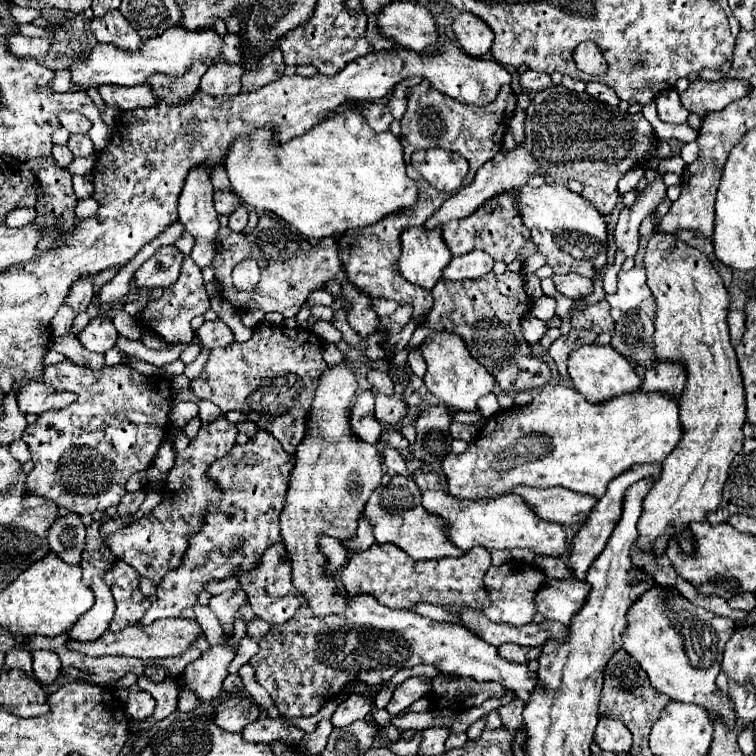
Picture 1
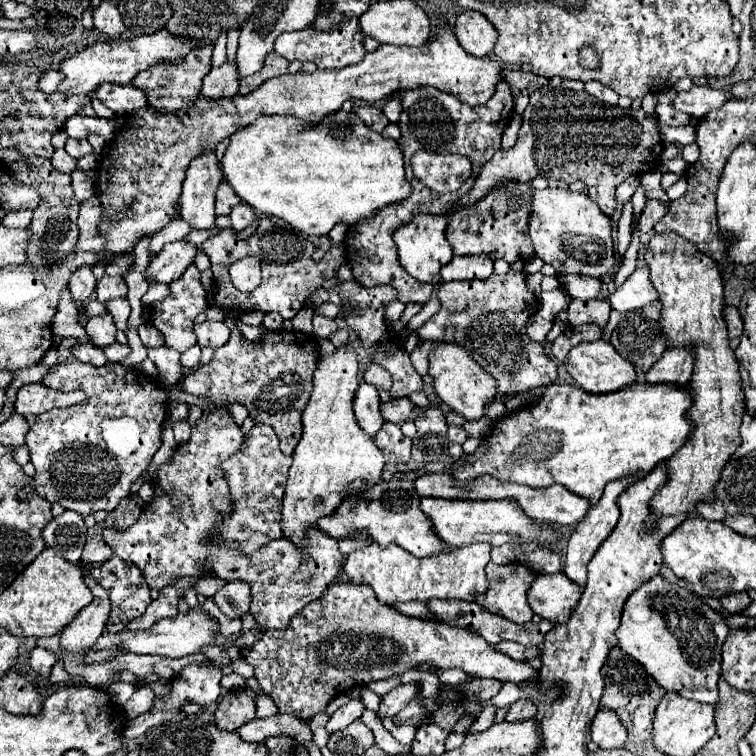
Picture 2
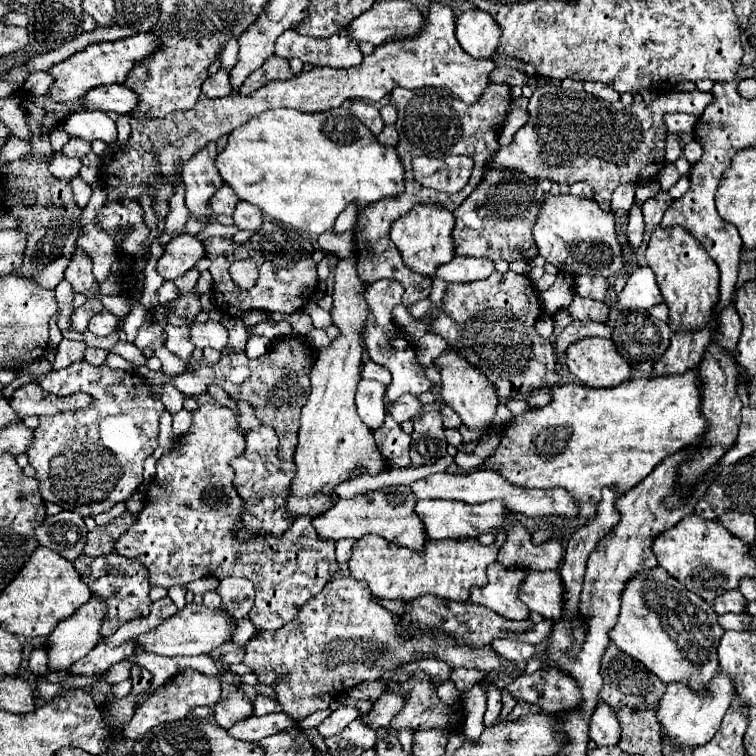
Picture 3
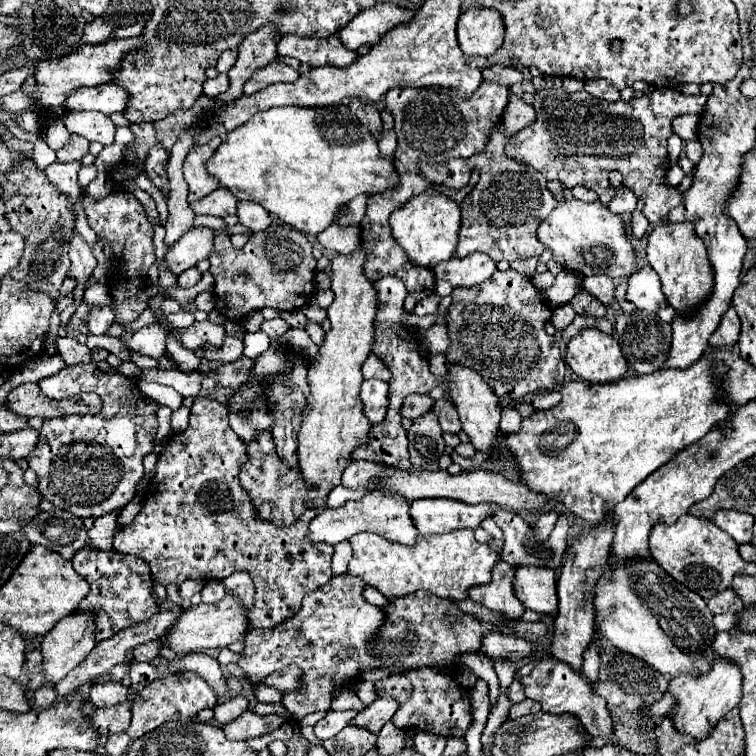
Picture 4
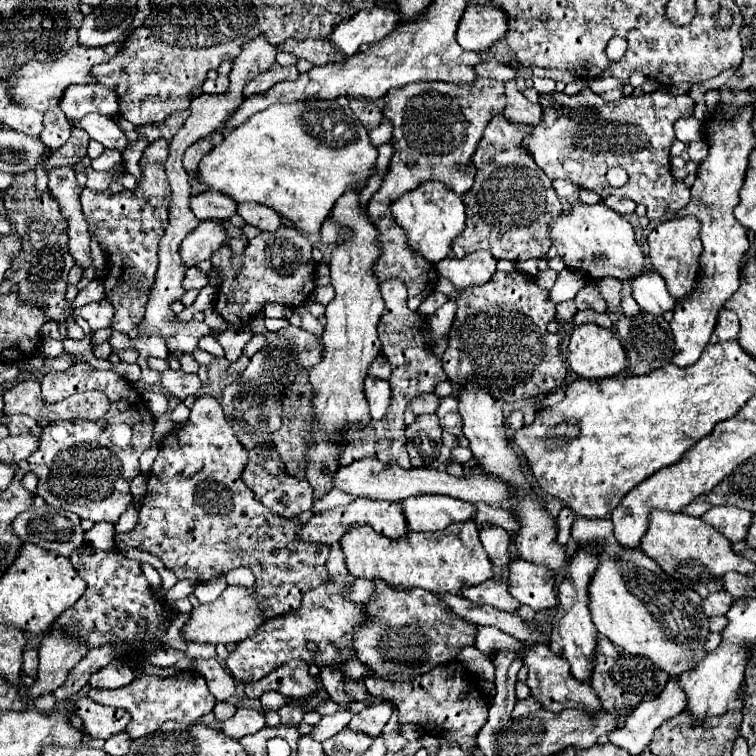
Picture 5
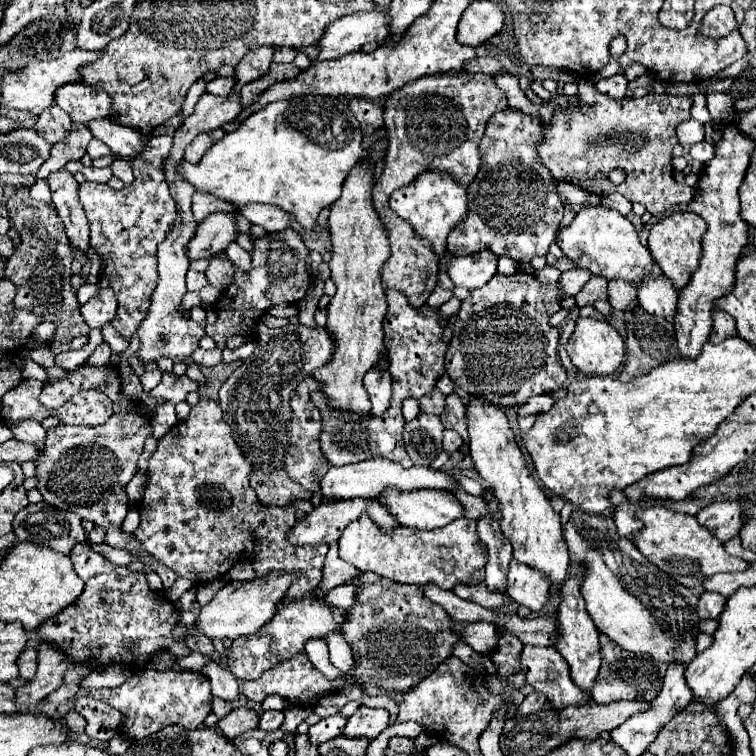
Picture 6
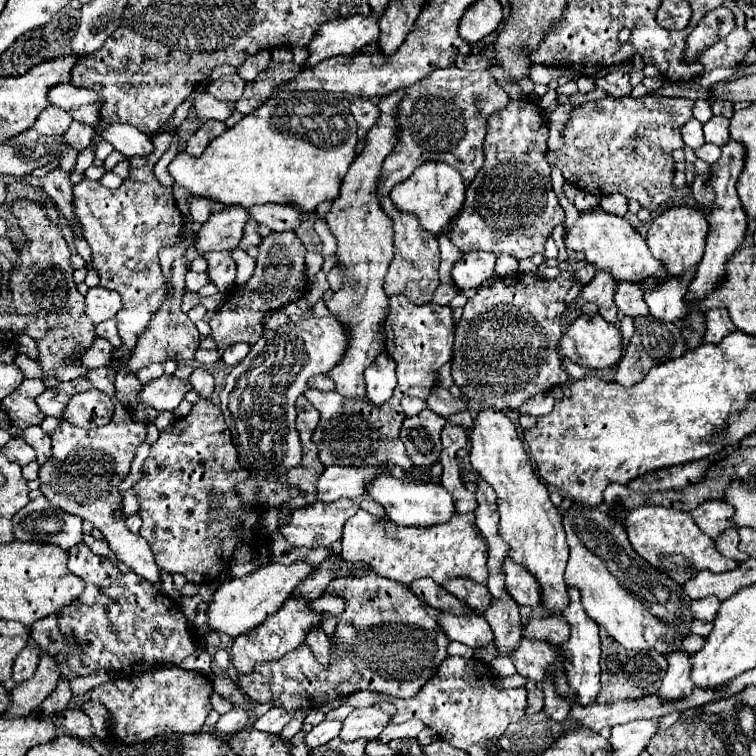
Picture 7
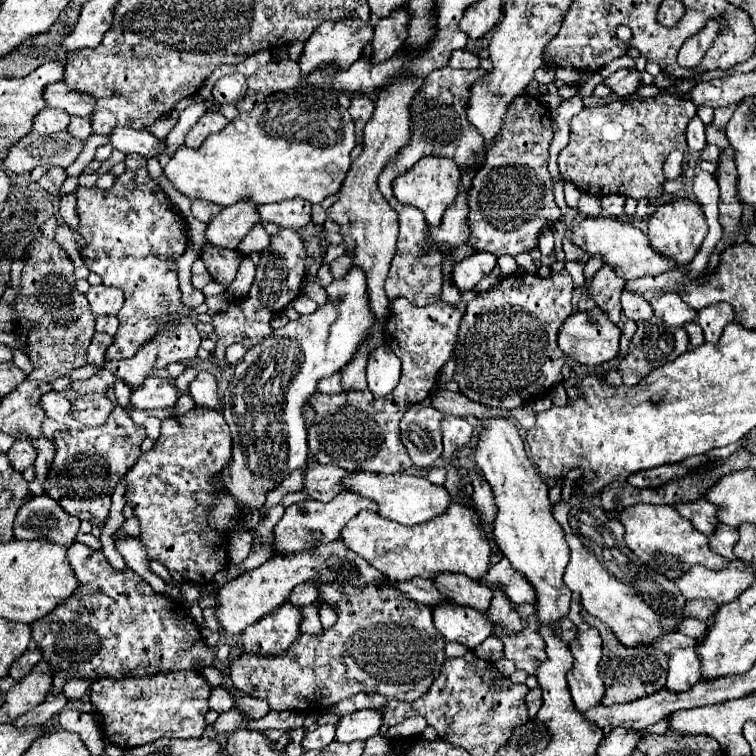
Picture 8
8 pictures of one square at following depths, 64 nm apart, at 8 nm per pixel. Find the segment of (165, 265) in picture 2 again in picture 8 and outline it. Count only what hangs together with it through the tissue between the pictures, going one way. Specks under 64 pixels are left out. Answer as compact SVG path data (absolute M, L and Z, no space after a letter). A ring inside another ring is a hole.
M236 202L218 212L216 220L210 220L206 228L206 244L214 248L236 250L240 240L252 230L252 224L260 222L252 202Z

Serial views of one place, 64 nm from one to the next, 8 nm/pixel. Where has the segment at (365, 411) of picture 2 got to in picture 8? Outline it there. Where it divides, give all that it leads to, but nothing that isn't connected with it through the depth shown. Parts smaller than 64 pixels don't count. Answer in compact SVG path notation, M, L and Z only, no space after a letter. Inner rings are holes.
M380 344L370 354L366 366L366 378L368 378L368 390L376 398L384 398L396 388L400 380L400 360L386 344Z

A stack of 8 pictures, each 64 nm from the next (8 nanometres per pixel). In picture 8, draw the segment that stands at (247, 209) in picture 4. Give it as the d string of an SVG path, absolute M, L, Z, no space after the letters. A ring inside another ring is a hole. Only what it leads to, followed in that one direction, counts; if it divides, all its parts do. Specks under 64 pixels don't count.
M286 200L276 204L258 206L258 214L262 222L272 222L280 228L304 228L310 222L310 204L304 200Z

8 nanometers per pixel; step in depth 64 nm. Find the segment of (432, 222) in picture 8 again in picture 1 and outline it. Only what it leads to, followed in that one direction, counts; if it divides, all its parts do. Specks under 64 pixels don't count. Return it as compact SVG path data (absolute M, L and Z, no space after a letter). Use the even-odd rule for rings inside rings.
M422 226L418 228L408 228L402 232L402 254L398 260L398 270L404 280L432 290L432 286L438 282L442 276L444 268L448 266L452 254L446 248L440 228L434 230L424 230Z

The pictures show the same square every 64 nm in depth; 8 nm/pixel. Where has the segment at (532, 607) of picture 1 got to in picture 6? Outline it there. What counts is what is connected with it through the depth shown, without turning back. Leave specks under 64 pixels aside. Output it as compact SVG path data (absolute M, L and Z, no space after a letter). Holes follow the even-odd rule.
M484 582L482 584L476 584L476 586L464 586L464 584L458 584L454 588L456 596L464 598L464 600L472 600L480 606L490 606L490 608L498 608L500 604L508 604L508 596L504 596L504 592L492 592Z

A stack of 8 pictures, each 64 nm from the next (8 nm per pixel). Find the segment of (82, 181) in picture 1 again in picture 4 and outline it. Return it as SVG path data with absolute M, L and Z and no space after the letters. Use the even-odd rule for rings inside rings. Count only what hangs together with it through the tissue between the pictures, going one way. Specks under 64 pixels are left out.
M82 190L82 196L80 196L80 200L78 200L78 202L76 202L74 206L75 214L77 215L76 230L83 237L83 239L86 239L86 242L92 248L94 244L96 244L98 236L88 225L87 218L82 207L82 200L84 200L84 196L86 196L86 192Z

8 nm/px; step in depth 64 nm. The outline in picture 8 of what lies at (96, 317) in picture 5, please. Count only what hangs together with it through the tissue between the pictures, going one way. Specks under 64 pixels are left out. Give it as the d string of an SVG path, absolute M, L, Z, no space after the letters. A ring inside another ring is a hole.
M104 284L90 286L86 298L90 302L90 310L94 316L116 316L124 304L124 292Z

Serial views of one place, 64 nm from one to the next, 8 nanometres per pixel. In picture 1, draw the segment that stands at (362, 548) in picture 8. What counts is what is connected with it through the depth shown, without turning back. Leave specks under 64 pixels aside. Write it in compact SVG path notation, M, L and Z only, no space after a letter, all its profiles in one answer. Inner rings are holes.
M372 544L364 552L354 552L348 564L342 568L342 584L348 596L356 594L372 594L382 606L392 610L410 610L414 604L426 602L434 606L468 606L472 610L484 610L484 600L488 598L484 586L484 574L490 568L490 552L486 548L472 548L464 556L458 558L442 558L442 560L424 560L414 562L402 548L394 544Z

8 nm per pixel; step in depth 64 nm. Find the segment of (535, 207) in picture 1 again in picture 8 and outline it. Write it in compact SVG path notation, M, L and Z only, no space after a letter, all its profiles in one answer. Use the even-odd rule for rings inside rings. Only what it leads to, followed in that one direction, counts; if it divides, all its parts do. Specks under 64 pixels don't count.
M606 216L582 218L574 226L572 244L582 248L584 252L588 252L590 256L600 256L602 262L608 264L624 280L634 280L634 278L648 276L648 274L662 274L666 270L676 268L674 260L664 258L662 254L656 254L650 248L648 238L646 238L646 234L642 234L642 230L634 228L630 222L622 222L622 220L614 220L614 218L606 218Z

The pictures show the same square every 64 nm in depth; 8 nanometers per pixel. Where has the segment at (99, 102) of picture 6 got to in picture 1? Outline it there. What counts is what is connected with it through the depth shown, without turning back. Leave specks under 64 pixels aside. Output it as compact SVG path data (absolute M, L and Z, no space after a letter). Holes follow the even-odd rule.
M100 86L100 94L106 102L106 106L118 108L118 110L134 110L134 108L150 108L156 106L160 100L152 92L150 86Z

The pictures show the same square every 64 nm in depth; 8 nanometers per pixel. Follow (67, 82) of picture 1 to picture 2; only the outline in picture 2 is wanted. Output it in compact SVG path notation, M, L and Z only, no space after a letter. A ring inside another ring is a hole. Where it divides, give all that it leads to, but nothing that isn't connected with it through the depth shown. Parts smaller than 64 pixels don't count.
M46 70L44 78L40 80L40 90L48 92L48 94L50 94L50 92L56 92L62 80L64 80L64 74L62 74L60 70Z

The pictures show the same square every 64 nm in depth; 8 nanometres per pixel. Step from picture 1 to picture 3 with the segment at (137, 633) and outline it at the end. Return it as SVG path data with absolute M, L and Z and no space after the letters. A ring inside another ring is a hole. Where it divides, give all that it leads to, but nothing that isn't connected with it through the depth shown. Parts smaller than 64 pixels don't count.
M186 604L176 616L166 618L160 626L150 630L148 634L140 634L136 638L136 650L154 652L162 656L196 656L196 654L210 654L212 650L220 648L234 632L232 618L224 610L210 610L204 604Z

